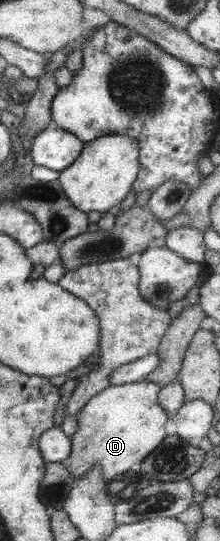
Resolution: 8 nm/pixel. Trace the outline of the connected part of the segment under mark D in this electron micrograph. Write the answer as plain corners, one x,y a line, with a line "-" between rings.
147,380
124,385
107,387
104,391
97,393
86,407
77,415
79,430
73,439
73,457
66,463
75,481
85,476
85,473
92,468
100,468
108,481
108,495
110,501
117,506
124,500
130,499
134,493
148,487
154,479
140,472
140,465
151,455
155,449
167,438
166,425
171,417
163,405
159,402
159,395
162,389
159,383

